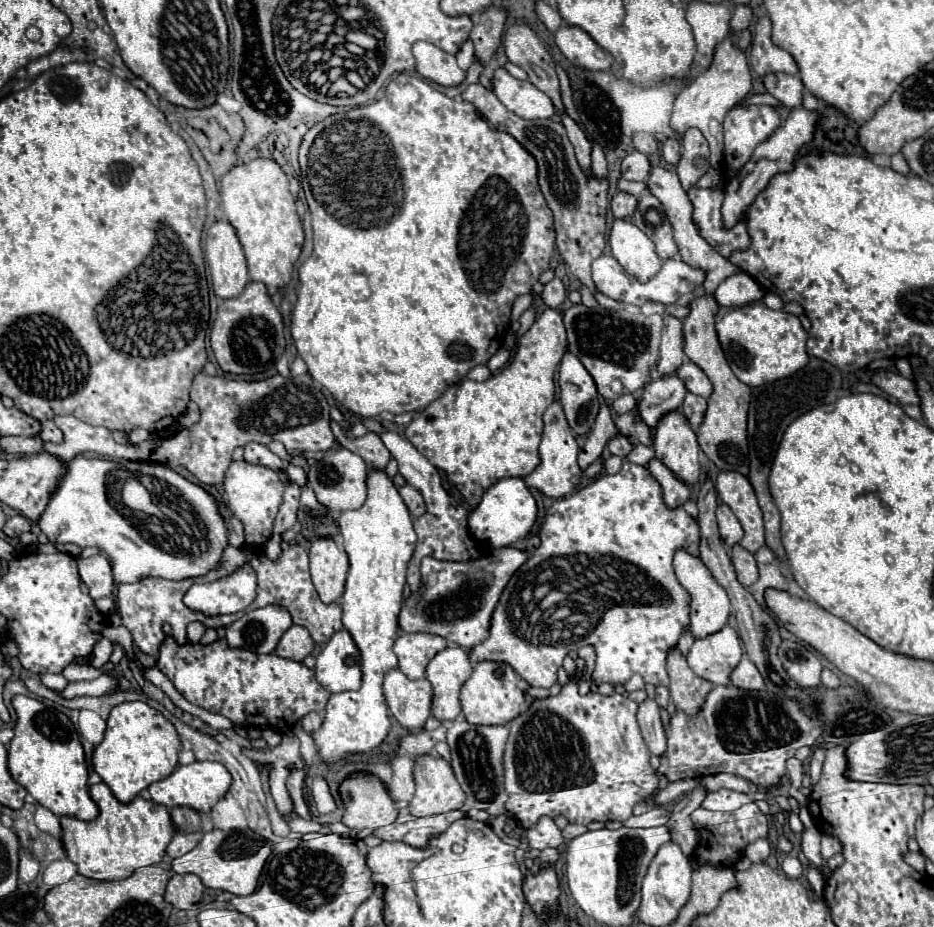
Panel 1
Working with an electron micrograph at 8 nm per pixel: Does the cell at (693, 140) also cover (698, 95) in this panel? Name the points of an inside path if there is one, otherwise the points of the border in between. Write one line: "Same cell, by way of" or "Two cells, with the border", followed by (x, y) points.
Two cells, with the border (679, 138), (684, 136), (688, 129), (699, 129), (709, 145), (709, 162), (711, 167)

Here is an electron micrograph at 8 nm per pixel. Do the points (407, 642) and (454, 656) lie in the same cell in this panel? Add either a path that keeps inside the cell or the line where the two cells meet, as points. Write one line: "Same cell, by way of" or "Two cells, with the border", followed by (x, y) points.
Two cells, with the border (425, 678), (425, 670), (432, 657), (451, 644)

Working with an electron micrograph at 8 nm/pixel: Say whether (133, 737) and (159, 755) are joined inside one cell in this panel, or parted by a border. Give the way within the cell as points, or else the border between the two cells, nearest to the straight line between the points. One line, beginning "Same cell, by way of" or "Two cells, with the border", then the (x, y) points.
Same cell, by way of (140, 744), (158, 753)

